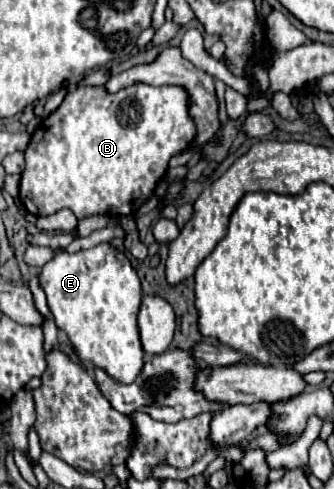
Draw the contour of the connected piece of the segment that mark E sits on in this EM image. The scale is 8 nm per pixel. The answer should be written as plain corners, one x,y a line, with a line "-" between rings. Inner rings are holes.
110,243
78,253
64,251
40,269
38,279
58,329
68,335
78,357
92,361
94,367
104,369
116,381
134,381
144,365
136,323
142,287
128,257

